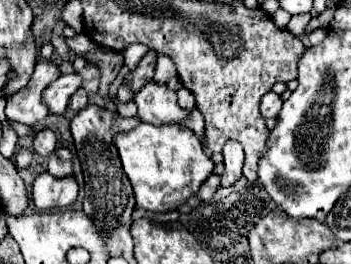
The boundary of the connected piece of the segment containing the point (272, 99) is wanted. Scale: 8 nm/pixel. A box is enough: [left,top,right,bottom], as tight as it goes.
[261,93,283,119]

